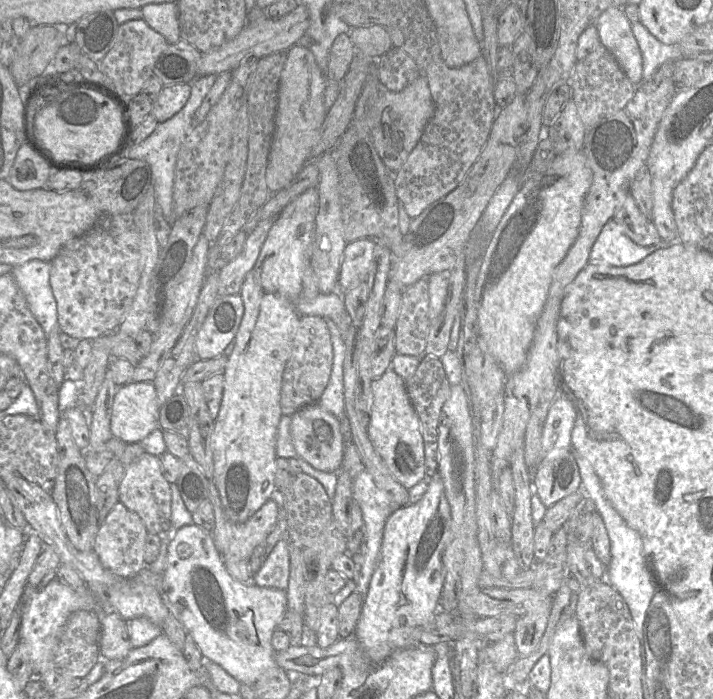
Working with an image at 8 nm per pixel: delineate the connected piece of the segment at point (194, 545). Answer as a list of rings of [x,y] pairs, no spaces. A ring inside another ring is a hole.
[[[194,524],[173,531],[168,544],[162,591],[171,614],[192,635],[204,659],[219,664],[240,683],[255,683],[268,670],[279,667],[275,661],[272,635],[288,609],[286,591],[235,580],[228,572],[211,532]]]

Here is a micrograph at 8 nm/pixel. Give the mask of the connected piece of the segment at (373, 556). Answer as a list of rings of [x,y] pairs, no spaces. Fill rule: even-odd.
[[[366,470],[360,472],[354,478],[353,497],[354,501],[356,501],[362,509],[364,520],[364,543],[361,547],[363,565],[360,572],[358,572],[357,568],[355,568],[355,575],[353,579],[356,581],[358,586],[357,590],[360,592],[361,598],[364,601],[368,593],[373,573],[375,572],[381,559],[381,546],[385,523],[388,517],[399,507],[394,505],[387,493],[377,487],[372,475]]]

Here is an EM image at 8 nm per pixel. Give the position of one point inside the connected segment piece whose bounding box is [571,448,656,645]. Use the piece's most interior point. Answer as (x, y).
(627, 572)

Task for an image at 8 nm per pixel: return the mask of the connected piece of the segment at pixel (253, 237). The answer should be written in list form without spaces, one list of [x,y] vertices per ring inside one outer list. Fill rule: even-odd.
[[[275,218],[259,222],[248,233],[243,251],[235,260],[223,264],[220,268],[218,271],[218,294],[220,297],[240,295],[246,276],[254,267],[274,222]]]

